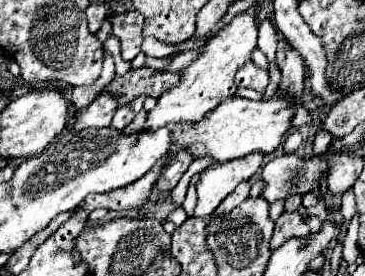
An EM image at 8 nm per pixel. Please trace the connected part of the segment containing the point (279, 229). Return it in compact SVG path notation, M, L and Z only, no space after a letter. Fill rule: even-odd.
M284 212L274 226L274 236L270 240L270 250L274 252L290 238L306 238L310 236L310 228L298 212Z

